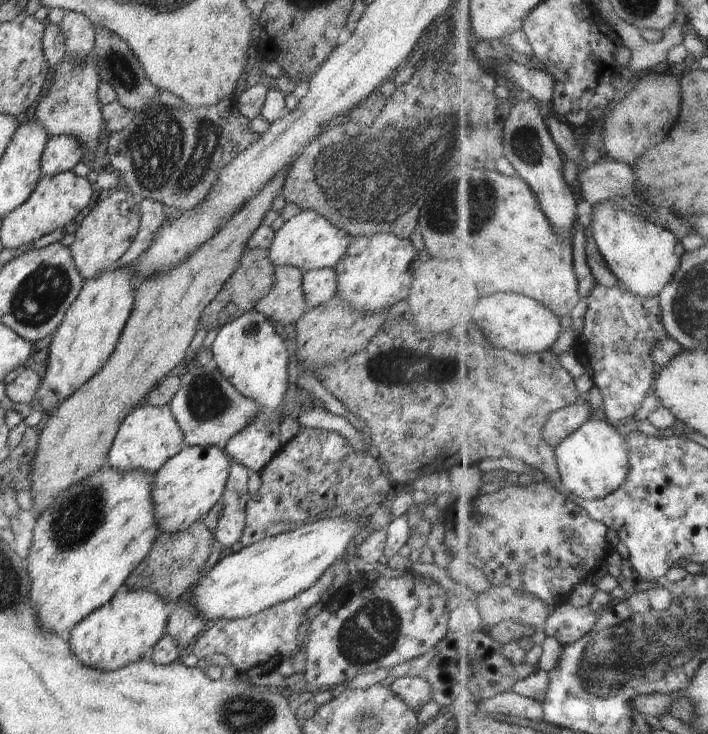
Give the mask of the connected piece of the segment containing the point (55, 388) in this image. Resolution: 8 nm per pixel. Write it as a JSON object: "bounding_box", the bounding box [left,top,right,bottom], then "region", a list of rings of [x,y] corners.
{"bounding_box":[30,265,140,411],"region":[[[128,265],[105,271],[84,284],[54,334],[46,375],[30,404],[33,411],[54,411],[55,404],[69,398],[104,367],[130,319],[134,305],[133,296],[140,283],[135,268]]]}

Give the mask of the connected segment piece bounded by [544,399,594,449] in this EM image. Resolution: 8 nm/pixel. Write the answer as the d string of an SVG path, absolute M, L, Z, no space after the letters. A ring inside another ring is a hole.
M583 399L572 407L557 411L551 416L544 430L546 442L554 449L558 448L591 420L590 416L593 412L594 408L587 399Z

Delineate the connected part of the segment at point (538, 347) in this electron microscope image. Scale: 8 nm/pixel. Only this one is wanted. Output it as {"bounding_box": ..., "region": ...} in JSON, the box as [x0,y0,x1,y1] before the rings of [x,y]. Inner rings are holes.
{"bounding_box":[475,292,564,353],"region":[[[514,292],[481,297],[475,316],[482,330],[496,346],[518,353],[544,353],[553,350],[564,330],[561,319],[542,301]]]}

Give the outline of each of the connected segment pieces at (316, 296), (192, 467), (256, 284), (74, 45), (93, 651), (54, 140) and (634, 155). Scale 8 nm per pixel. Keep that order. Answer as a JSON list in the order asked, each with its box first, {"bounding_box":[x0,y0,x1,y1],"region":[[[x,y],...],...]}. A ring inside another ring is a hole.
[{"bounding_box":[302,267,337,309],"region":[[[332,267],[303,274],[302,291],[309,309],[329,302],[337,294],[337,275]]]},{"bounding_box":[152,446,232,533],"region":[[[185,446],[155,473],[152,499],[159,532],[178,533],[202,520],[222,499],[232,460],[216,446]]]},{"bounding_box":[200,248,275,330],"region":[[[246,248],[237,272],[230,276],[215,300],[208,304],[201,315],[200,323],[202,326],[207,326],[209,330],[220,328],[237,317],[254,310],[256,302],[272,291],[275,286],[275,265],[269,260],[268,254],[269,252],[265,249]]]},{"bounding_box":[60,11,95,63],"region":[[[75,11],[65,13],[60,24],[65,37],[65,55],[76,63],[82,63],[92,55],[95,46],[94,25],[84,14]]]},{"bounding_box":[68,589,169,671],"region":[[[128,589],[120,596],[114,596],[107,604],[86,616],[68,632],[68,642],[72,652],[84,665],[102,671],[116,671],[134,663],[154,647],[165,635],[169,617],[164,610],[166,602],[153,591]]]},{"bounding_box":[41,136,83,176],"region":[[[72,136],[50,137],[43,151],[41,175],[57,176],[72,171],[83,158],[83,149]]]},{"bounding_box":[605,71,683,168],"region":[[[680,71],[678,78],[652,74],[640,83],[618,105],[610,110],[605,122],[606,157],[622,161],[632,168],[652,149],[664,143],[679,124],[683,111]]]}]

